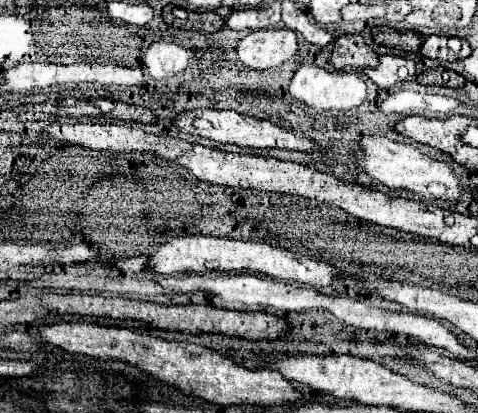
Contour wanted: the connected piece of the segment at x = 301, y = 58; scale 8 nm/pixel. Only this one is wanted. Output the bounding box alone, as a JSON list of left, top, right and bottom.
[295,32,316,65]

